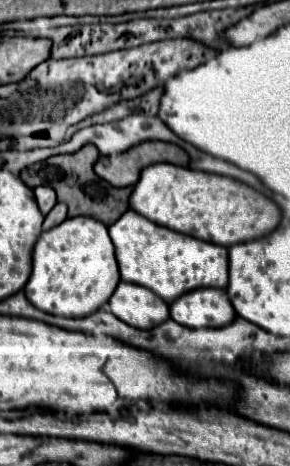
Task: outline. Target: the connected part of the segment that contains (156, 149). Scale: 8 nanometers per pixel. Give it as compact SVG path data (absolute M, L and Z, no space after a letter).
M143 141L143 145L135 145L127 149L127 153L117 153L111 157L101 155L95 163L95 173L113 187L131 187L137 183L141 169L153 163L173 163L187 167L189 157L173 143Z

